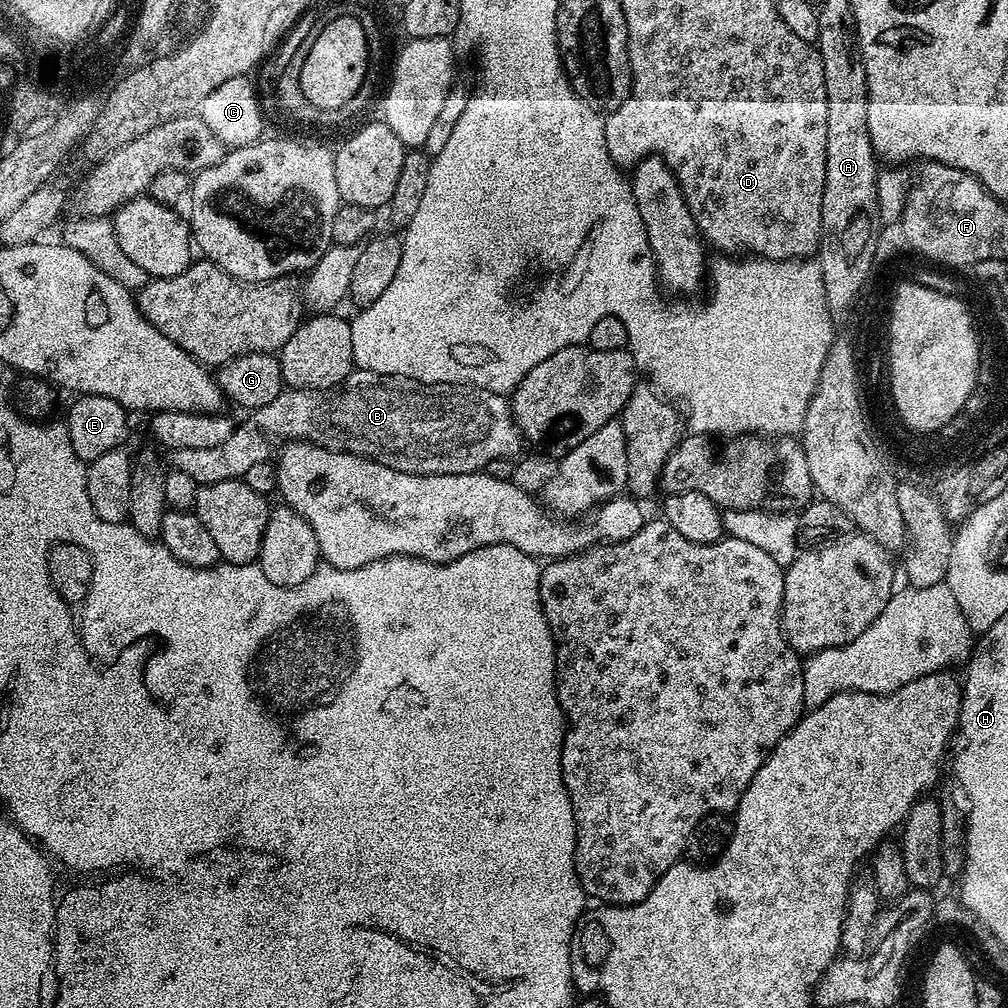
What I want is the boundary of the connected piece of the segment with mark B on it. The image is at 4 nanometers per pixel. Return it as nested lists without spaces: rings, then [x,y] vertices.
[[[353,370],[335,388],[285,387],[278,398],[274,398],[274,402],[255,409],[249,416],[252,417],[241,428],[240,425],[233,427],[226,442],[218,442],[218,446],[206,446],[206,450],[194,453],[197,485],[243,478],[254,462],[269,459],[268,435],[279,442],[306,440],[319,448],[329,448],[331,452],[353,452],[355,456],[368,456],[394,470],[413,472],[419,476],[479,472],[495,459],[515,457],[522,445],[520,428],[512,417],[512,405],[499,392],[458,384],[423,384],[417,380],[407,380],[405,376],[387,376],[363,370]]]

